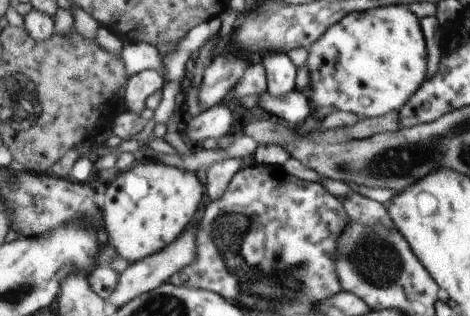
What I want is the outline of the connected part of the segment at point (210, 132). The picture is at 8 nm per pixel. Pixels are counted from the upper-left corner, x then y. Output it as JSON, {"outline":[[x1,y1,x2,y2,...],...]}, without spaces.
{"outline":[[213,105,187,123,187,138,193,145,199,145,205,138,221,138,231,128,231,112,225,105]]}

